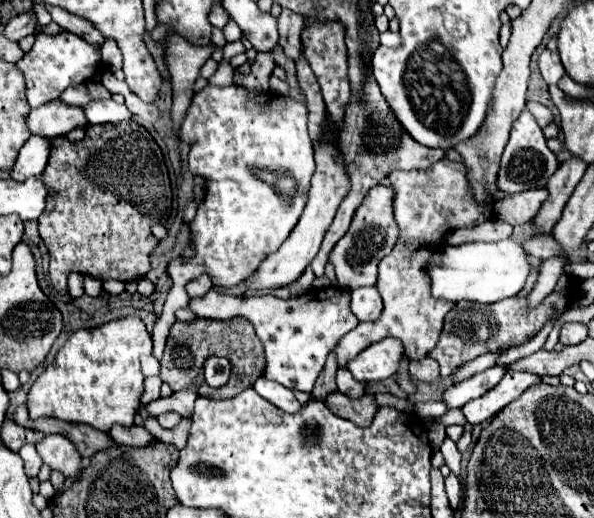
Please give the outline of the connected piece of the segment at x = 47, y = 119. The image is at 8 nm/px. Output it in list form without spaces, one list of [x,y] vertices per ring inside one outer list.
[[[51,101],[49,105],[31,109],[27,117],[27,125],[33,135],[41,137],[59,137],[67,135],[77,127],[89,127],[89,121],[81,107],[65,105],[63,101]]]

